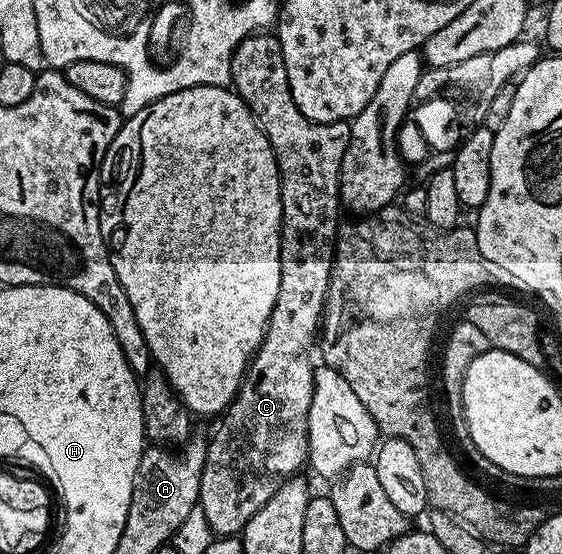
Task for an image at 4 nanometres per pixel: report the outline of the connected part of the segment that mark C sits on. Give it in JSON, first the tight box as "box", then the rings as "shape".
{"box":[198,30,350,537],"shape":[[[263,30],[254,33],[254,35],[248,38],[244,38],[240,42],[240,46],[236,46],[236,50],[232,54],[230,78],[233,91],[238,93],[238,97],[245,102],[248,111],[254,115],[254,120],[258,124],[259,130],[268,138],[278,163],[278,181],[282,183],[282,237],[280,238],[280,290],[276,294],[276,306],[272,306],[270,324],[266,327],[266,333],[256,350],[256,354],[250,359],[250,366],[246,369],[246,375],[242,377],[242,387],[238,389],[237,394],[234,396],[234,401],[226,407],[226,411],[221,413],[220,419],[217,421],[219,424],[215,426],[214,433],[208,436],[206,440],[206,457],[204,458],[204,466],[200,474],[198,502],[204,512],[204,517],[207,519],[207,525],[215,537],[238,536],[241,533],[242,527],[252,518],[252,514],[256,514],[256,510],[260,510],[260,506],[264,506],[264,502],[268,502],[268,498],[272,498],[272,494],[276,494],[276,490],[280,490],[283,482],[299,475],[303,471],[302,467],[304,469],[307,467],[310,455],[308,410],[312,406],[314,369],[316,367],[316,361],[310,357],[310,351],[313,348],[315,351],[316,337],[320,332],[320,323],[326,306],[326,296],[330,293],[330,274],[334,271],[334,249],[336,247],[336,237],[340,231],[340,219],[338,220],[338,208],[340,209],[340,197],[338,195],[340,166],[344,158],[344,150],[348,150],[348,142],[350,141],[350,125],[347,121],[341,120],[331,124],[321,124],[320,122],[312,122],[308,118],[304,118],[304,114],[300,114],[300,110],[292,98],[292,90],[288,86],[288,70],[284,66],[284,54],[280,50],[280,42],[277,35]]]}

